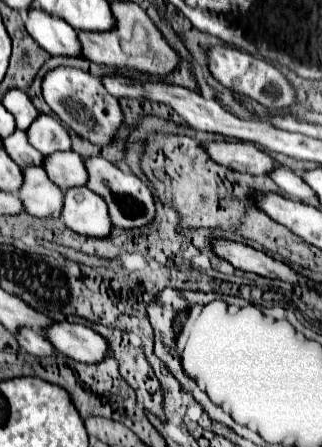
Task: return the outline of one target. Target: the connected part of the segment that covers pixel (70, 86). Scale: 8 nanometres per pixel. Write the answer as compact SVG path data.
M57 67L47 71L47 75L41 81L41 93L51 111L57 113L59 119L67 127L71 127L79 137L89 139L91 143L107 145L119 129L119 125L123 123L123 113L117 103L117 97L109 95L97 77L81 69Z

